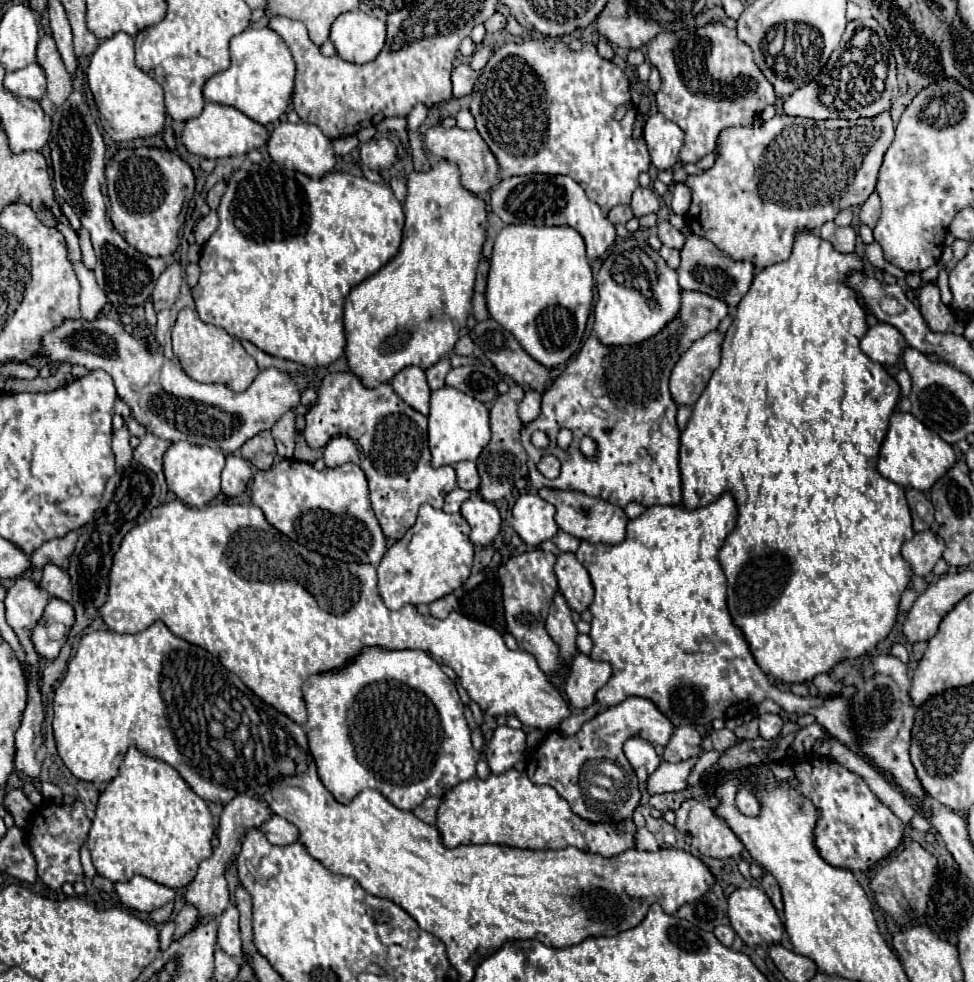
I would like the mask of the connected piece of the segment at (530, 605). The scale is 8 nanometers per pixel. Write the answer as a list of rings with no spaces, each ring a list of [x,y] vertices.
[[[527,550],[497,568],[497,578],[503,590],[503,608],[505,608],[505,622],[507,630],[515,636],[521,650],[533,654],[537,658],[539,668],[545,674],[553,674],[559,670],[559,650],[555,642],[549,638],[545,630],[545,618],[549,616],[549,602],[557,596],[559,586],[553,572],[555,556],[543,550]]]

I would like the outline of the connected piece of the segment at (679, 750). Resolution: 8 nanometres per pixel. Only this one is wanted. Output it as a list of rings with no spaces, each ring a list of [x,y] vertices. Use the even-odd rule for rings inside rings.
[[[681,726],[673,732],[669,744],[665,746],[663,758],[667,762],[681,762],[701,752],[701,736],[691,726]]]

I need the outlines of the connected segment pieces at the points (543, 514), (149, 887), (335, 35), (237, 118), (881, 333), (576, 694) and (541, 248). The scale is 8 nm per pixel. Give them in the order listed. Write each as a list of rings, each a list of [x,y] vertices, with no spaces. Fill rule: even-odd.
[[[523,494],[513,506],[511,526],[527,546],[539,546],[557,534],[553,520],[555,506],[539,498],[537,494]]]
[[[133,876],[129,882],[115,884],[121,902],[139,912],[153,912],[175,900],[175,890],[157,884],[143,876]]]
[[[361,10],[345,12],[331,26],[331,42],[339,58],[353,64],[367,64],[385,46],[385,24]]]
[[[207,102],[205,110],[199,118],[187,120],[185,130],[181,134],[181,142],[185,144],[185,148],[191,154],[199,154],[199,156],[213,158],[213,160],[229,158],[229,156],[243,156],[249,150],[263,148],[267,144],[267,140],[269,140],[269,132],[263,124],[247,118],[237,108],[215,104],[215,102]]]
[[[875,324],[861,338],[861,350],[883,366],[893,366],[907,346],[903,334],[891,324]]]
[[[577,654],[571,662],[565,680],[565,698],[573,710],[585,710],[595,702],[595,692],[609,680],[611,666],[607,662],[593,662],[585,654]]]
[[[507,224],[495,238],[485,300],[489,316],[509,330],[531,358],[547,368],[565,364],[581,348],[583,330],[593,306],[593,274],[585,258],[581,234],[571,226]]]

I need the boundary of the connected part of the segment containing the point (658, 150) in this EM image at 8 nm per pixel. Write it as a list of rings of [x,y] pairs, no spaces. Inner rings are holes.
[[[661,112],[649,116],[643,128],[643,138],[649,148],[651,164],[657,170],[669,170],[675,166],[681,146],[685,144],[683,130]]]

